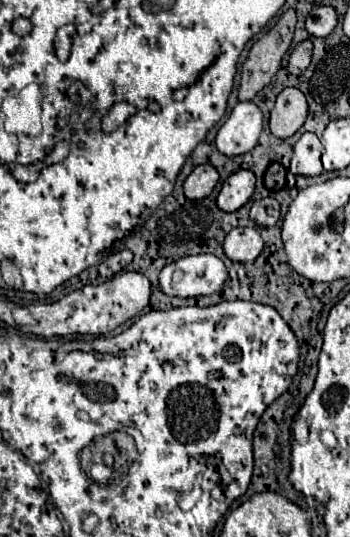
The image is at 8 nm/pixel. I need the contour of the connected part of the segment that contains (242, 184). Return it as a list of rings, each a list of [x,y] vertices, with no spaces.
[[[238,170],[222,184],[222,190],[216,198],[218,208],[222,208],[224,212],[236,212],[250,200],[254,192],[254,184],[256,178],[250,170]]]

